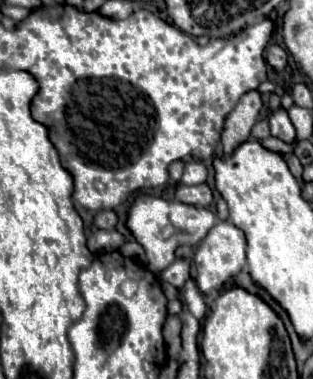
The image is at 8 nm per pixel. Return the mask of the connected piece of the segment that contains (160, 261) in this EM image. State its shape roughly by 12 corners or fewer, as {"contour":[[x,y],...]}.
{"contour":[[154,195],[136,197],[128,229],[152,273],[214,225],[210,211]]}

